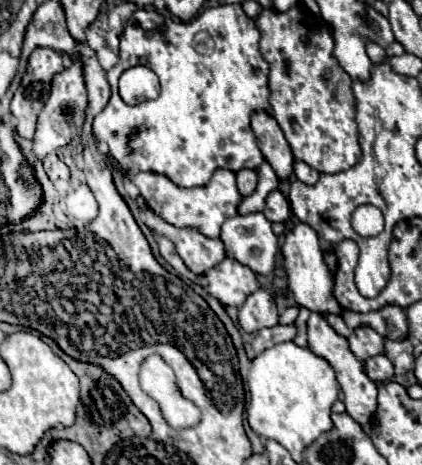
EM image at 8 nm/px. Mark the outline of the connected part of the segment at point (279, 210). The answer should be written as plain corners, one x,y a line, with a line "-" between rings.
273,190
269,196
267,196
267,204
265,204
265,210
263,210
265,218
269,222
287,222
289,216
291,216
291,206
287,202
287,198
279,192
279,190

